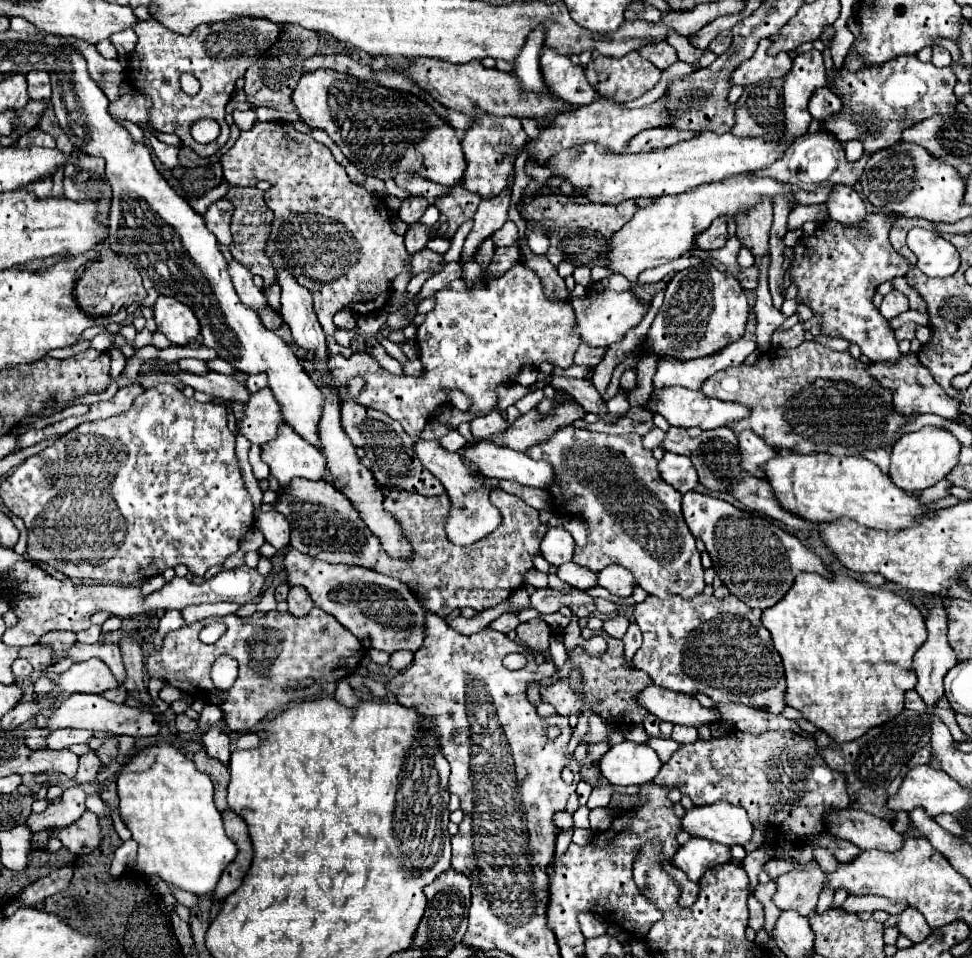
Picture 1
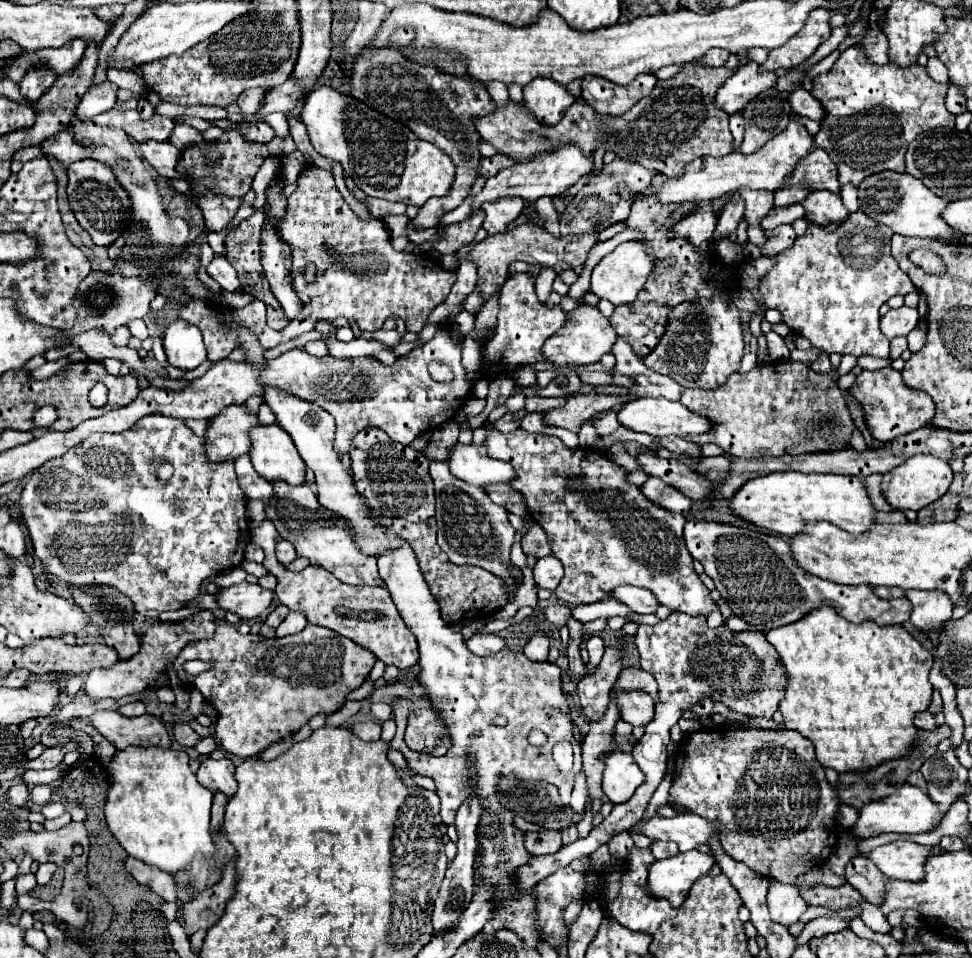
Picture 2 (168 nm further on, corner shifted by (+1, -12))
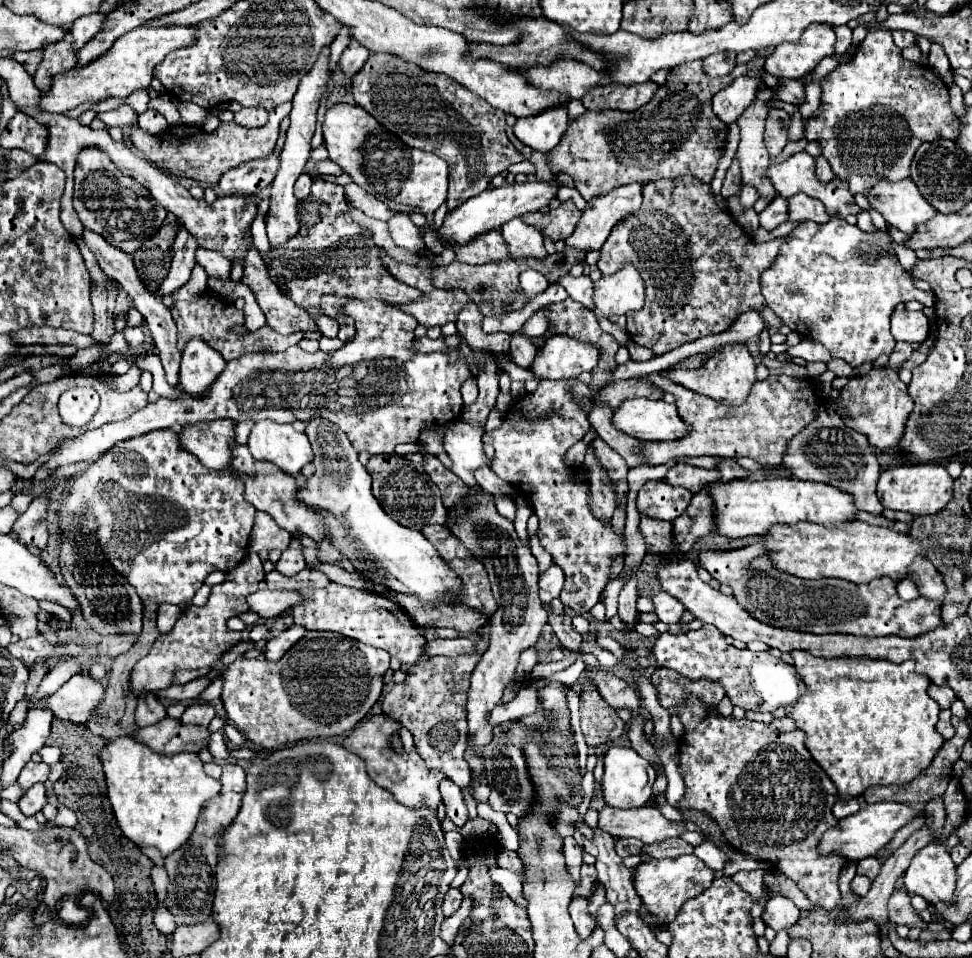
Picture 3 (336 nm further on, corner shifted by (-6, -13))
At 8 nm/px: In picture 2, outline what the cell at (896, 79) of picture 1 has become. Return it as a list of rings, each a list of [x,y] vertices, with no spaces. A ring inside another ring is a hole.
[[[855,45],[849,47],[841,57],[835,61],[831,71],[815,77],[813,95],[821,101],[825,109],[825,117],[821,121],[819,133],[813,137],[815,147],[829,153],[833,163],[837,165],[839,183],[843,185],[859,185],[865,177],[881,173],[881,171],[905,171],[905,151],[907,145],[923,131],[935,129],[935,127],[955,127],[955,115],[947,111],[945,107],[945,95],[947,95],[947,83],[937,83],[927,75],[927,69],[921,65],[909,65],[899,67],[895,63],[887,65],[875,65],[867,59],[863,47]]]

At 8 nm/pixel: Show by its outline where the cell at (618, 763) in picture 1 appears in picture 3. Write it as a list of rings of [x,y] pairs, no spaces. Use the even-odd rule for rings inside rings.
[[[612,744],[606,750],[602,790],[604,790],[604,800],[606,800],[608,806],[614,806],[614,808],[640,808],[650,798],[654,780],[656,780],[656,770],[634,748]]]

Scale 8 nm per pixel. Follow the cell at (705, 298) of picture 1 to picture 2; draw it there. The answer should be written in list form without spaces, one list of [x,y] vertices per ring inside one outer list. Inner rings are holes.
[[[715,295],[711,301],[681,303],[671,309],[665,337],[643,361],[655,373],[667,375],[689,389],[717,389],[737,373],[743,359],[743,335],[739,309]]]

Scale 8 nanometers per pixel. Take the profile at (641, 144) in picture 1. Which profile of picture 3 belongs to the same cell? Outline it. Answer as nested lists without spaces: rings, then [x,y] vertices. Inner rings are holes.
[[[632,182],[626,186],[616,186],[608,194],[602,194],[600,198],[592,198],[592,202],[588,202],[586,210],[582,212],[582,216],[576,224],[576,230],[572,232],[572,236],[566,238],[566,244],[582,248],[582,250],[600,250],[602,244],[606,242],[608,234],[612,232],[612,228],[618,222],[622,222],[624,218],[636,214],[636,210],[642,204],[642,188],[644,188],[642,182]]]

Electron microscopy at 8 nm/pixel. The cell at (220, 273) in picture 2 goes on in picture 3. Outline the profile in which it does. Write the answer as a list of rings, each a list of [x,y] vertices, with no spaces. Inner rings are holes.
[[[198,248],[196,250],[196,262],[206,270],[208,276],[212,278],[220,278],[220,280],[228,280],[230,278],[230,270],[232,270],[232,262],[228,258],[224,258],[224,254],[218,254],[216,250],[206,250],[206,248]]]

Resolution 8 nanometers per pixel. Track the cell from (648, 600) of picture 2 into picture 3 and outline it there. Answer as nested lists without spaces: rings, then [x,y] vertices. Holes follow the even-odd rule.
[[[656,592],[656,594],[652,594],[652,602],[654,602],[654,614],[662,622],[666,622],[666,624],[680,622],[684,606],[680,602],[676,602],[676,598],[672,598],[666,592]]]

